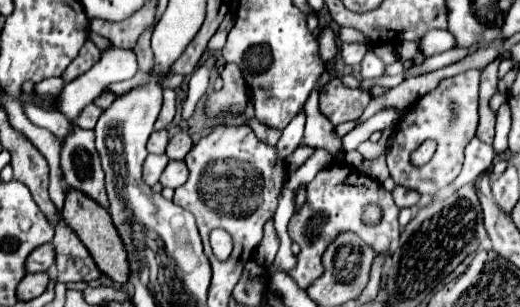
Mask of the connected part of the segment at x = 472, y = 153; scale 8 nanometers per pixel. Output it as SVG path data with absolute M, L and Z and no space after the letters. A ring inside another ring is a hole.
M475 136L465 147L465 163L463 163L463 171L459 173L459 177L453 181L455 189L463 187L465 183L471 183L479 173L487 171L491 167L491 161L495 157L495 151L491 145L479 141Z

